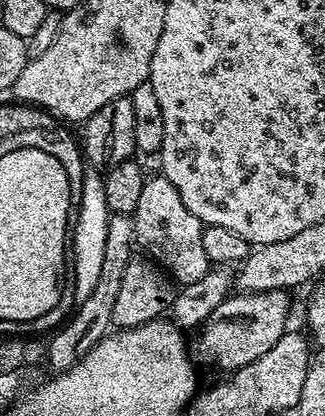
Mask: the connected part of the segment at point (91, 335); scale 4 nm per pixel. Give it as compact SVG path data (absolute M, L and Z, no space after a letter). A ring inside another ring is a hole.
M116 212L111 215L108 222L108 238L104 245L104 262L100 269L100 279L92 294L84 303L74 308L72 315L49 337L50 340L50 372L61 374L68 371L78 359L96 342L107 335L112 328L113 306L119 295L120 284L124 279L124 270L127 269L129 258L132 255L134 244L134 218L133 215ZM131 248L131 249L130 249Z

